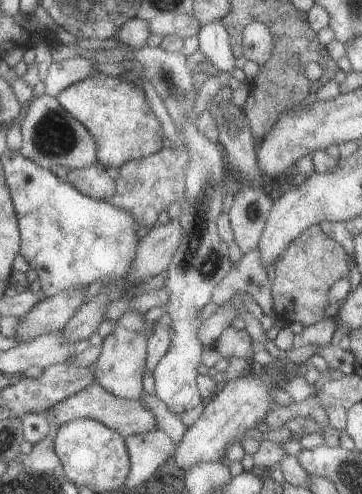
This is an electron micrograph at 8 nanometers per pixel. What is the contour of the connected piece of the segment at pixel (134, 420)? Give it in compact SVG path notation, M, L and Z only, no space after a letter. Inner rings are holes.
M96 382L59 402L55 402L51 408L44 411L44 414L45 416L53 416L59 426L73 419L90 418L101 422L107 428L116 430L123 438L132 434L150 432L156 426L153 414L149 410L145 410L139 400L113 396L106 390L102 390Z

